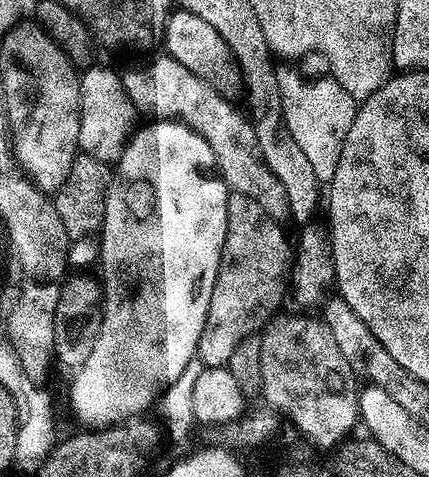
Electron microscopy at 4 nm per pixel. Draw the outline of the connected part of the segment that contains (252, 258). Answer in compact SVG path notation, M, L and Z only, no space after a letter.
M239 192L228 202L228 230L224 238L224 250L220 258L220 270L212 278L212 302L208 302L208 318L204 330L200 330L200 342L196 359L203 368L225 368L232 358L232 350L244 342L244 338L261 333L274 311L284 304L288 292L288 277L292 263L292 240L286 237L283 225L271 220L265 210L252 198Z

